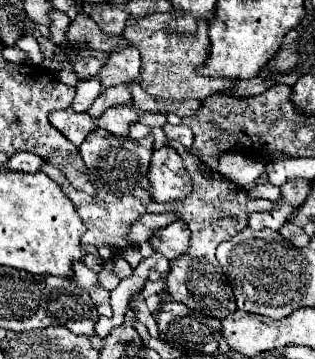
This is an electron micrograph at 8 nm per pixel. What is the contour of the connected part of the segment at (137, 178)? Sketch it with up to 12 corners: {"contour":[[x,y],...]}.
{"contour":[[94,128],[82,142],[96,196],[52,164],[40,170],[72,200],[84,246],[130,246],[152,200],[152,136]]}

